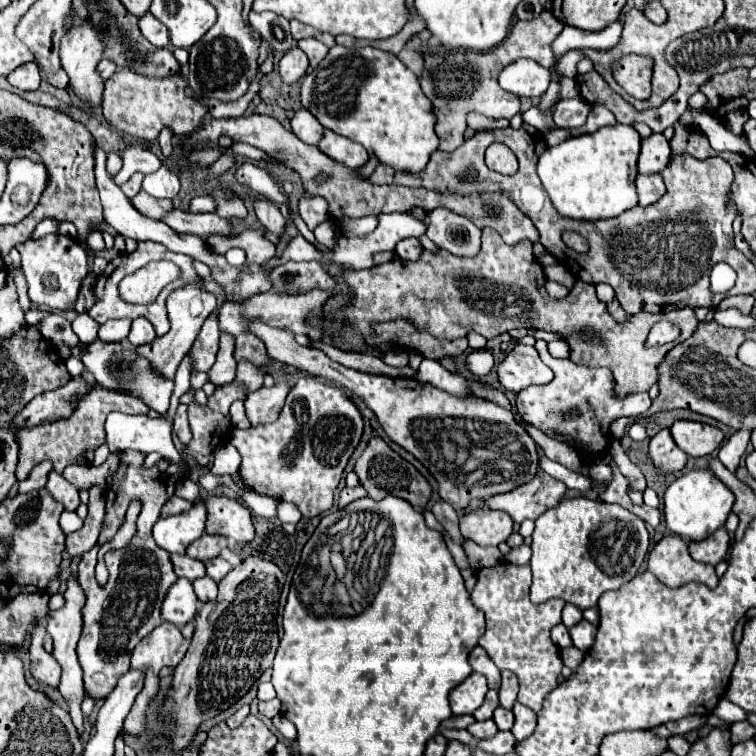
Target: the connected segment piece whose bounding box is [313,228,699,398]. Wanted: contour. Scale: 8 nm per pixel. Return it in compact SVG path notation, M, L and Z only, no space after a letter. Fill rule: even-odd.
M483 228L481 240L481 252L473 258L461 258L445 250L439 250L437 254L425 250L419 262L391 260L371 270L343 272L347 286L355 292L351 302L339 308L331 320L325 316L313 318L313 326L321 328L323 338L329 338L339 346L343 346L341 328L345 324L355 326L365 342L369 336L373 336L373 324L385 320L391 322L397 318L409 320L417 330L425 330L437 336L437 340L457 340L469 332L495 338L513 328L529 326L537 330L559 332L571 346L571 360L575 364L587 368L609 368L613 372L613 392L621 398L633 392L649 392L649 388L657 382L657 366L663 356L669 352L669 348L689 338L699 324L691 308L667 310L663 314L641 312L629 322L619 324L607 314L607 308L595 296L595 288L581 280L577 280L567 298L555 300L545 292L543 286L539 286L543 268L533 258L533 242L523 240L515 246L509 246L493 228ZM659 320L675 322L681 330L681 336L675 342L659 348L643 348L651 326Z

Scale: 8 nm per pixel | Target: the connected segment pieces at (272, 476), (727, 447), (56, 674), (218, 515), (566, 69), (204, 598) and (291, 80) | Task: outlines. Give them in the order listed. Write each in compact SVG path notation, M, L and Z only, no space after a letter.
M299 378L273 424L247 430L233 428L229 442L243 458L239 476L245 488L291 502L305 518L315 518L333 506L335 488L361 434L361 414L339 388L319 378Z
M747 430L735 432L735 434L719 448L719 460L721 460L731 472L735 472L735 468L739 466L739 460L741 460L741 456L745 454L745 448L747 448L747 444L749 444L749 436L751 436L751 432L747 432Z
M37 623L31 631L31 674L37 682L47 684L57 688L59 686L59 678L61 678L61 666L57 664L57 660L53 658L51 652L47 652L43 648L43 637L46 635L44 623Z
M211 496L205 500L205 506L207 506L205 523L207 534L219 534L239 544L247 544L253 540L255 528L247 506L225 496Z
M571 50L571 52L567 52L567 54L559 60L555 72L557 72L557 74L563 74L563 76L571 76L571 78L575 78L575 76L577 76L575 66L577 66L577 62L583 60L583 58L585 58L583 52L579 52L579 50Z
M209 576L197 578L197 580L193 582L193 586L195 586L195 594L197 594L197 598L199 598L203 604L205 604L205 602L213 602L213 600L217 600L217 582L211 580Z
M291 48L279 60L279 76L289 86L299 82L307 74L307 68L309 68L309 60L299 48Z

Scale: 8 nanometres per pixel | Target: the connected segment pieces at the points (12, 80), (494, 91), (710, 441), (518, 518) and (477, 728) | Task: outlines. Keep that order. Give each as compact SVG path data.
M27 62L25 66L17 66L17 70L13 70L7 76L7 80L9 80L9 84L13 84L15 88L21 88L21 90L37 90L39 82L41 82L41 74L39 74L39 68L35 62Z
M541 12L537 18L529 22L517 20L511 28L511 34L489 52L443 52L425 56L425 70L421 74L421 88L433 100L437 114L437 136L439 150L455 150L465 140L467 130L467 114L479 112L487 118L513 118L519 112L519 98L499 86L499 74L505 66L519 58L533 58L537 64L545 64L551 68L555 64L551 42L563 30L563 22L559 22L551 12Z
M677 420L671 426L671 436L677 442L677 446L693 458L709 456L721 446L725 438L725 434L719 428L693 420Z
M537 472L531 484L519 486L507 494L497 494L485 500L491 510L507 512L513 522L523 522L525 518L537 519L545 510L557 506L565 496L565 484L553 480L545 472Z
M493 720L475 722L475 724L471 724L467 730L469 730L469 732L471 732L471 734L477 738L477 740L481 740L481 738L491 738L491 736L495 736L495 734L499 732Z

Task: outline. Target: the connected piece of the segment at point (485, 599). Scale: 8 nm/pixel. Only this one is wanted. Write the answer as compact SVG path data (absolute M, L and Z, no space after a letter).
M499 562L497 566L481 568L477 572L477 584L475 590L471 592L471 600L487 618L487 632L481 636L479 646L485 648L489 658L501 670L511 670L517 674L521 684L517 700L529 706L531 710L539 712L545 696L559 686L559 676L563 670L559 648L551 642L549 632L555 624L561 622L561 610L565 602L555 598L551 602L535 606L529 600L529 586L531 586L529 566Z

